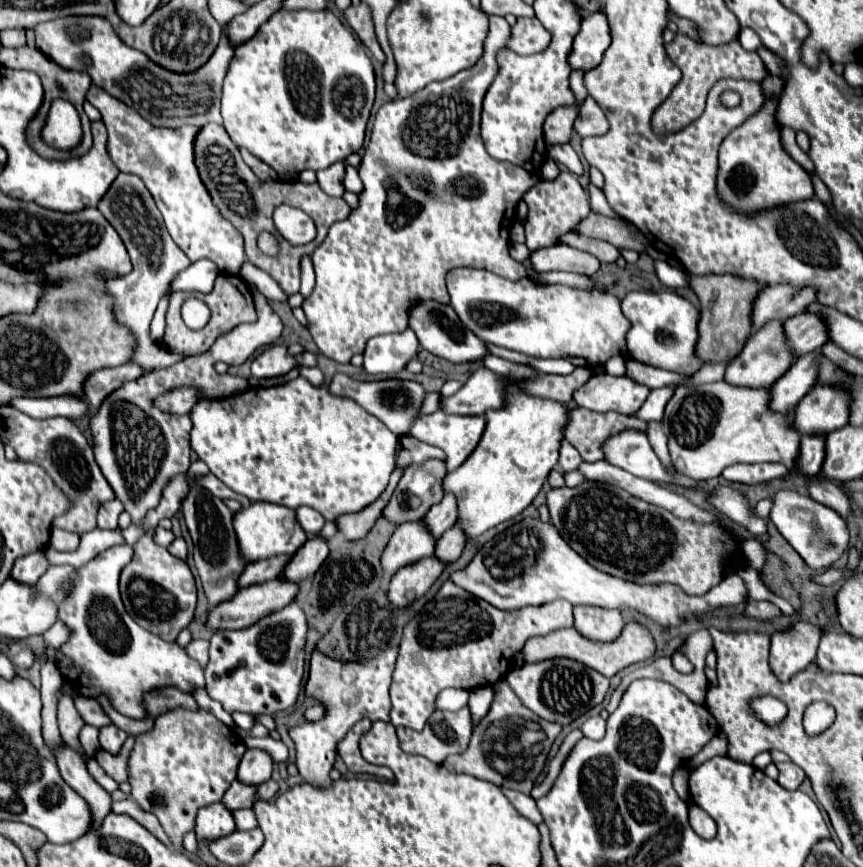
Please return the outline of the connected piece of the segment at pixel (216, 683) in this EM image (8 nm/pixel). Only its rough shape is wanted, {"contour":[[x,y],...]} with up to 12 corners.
{"contour":[[296,602],[210,638],[226,712],[294,706],[308,622]]}

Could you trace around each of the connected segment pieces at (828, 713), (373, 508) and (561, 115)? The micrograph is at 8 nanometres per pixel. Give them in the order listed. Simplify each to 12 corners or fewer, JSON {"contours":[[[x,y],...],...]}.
{"contours":[[[814,702],[803,715],[805,730],[826,730],[835,710]],[[394,468],[388,488],[362,512],[338,518],[346,540],[370,532],[382,516],[402,472]],[[554,110],[544,122],[548,146],[568,144],[576,112]]]}

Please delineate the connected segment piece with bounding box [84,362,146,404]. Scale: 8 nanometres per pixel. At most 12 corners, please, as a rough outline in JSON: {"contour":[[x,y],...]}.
{"contour":[[136,362],[98,370],[84,384],[86,400],[100,404],[146,370]]}

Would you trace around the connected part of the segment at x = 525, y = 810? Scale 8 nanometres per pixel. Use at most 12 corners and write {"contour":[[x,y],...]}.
{"contour":[[504,790],[514,808],[532,820],[542,822],[536,800],[522,794]]}

